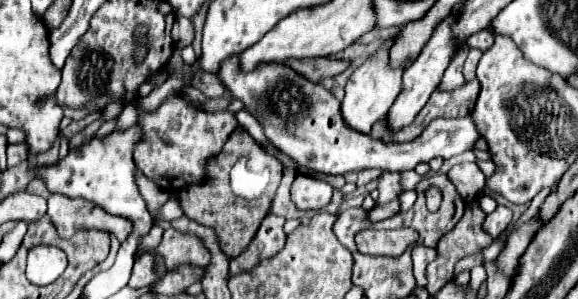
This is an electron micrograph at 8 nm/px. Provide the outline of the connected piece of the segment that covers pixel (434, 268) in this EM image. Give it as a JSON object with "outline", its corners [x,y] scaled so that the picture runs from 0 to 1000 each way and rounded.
{"outline":[[[813,682],[803,729],[789,749],[779,776],[772,779],[756,816],[758,856],[737,896],[737,930],[742,913],[753,913],[754,930],[744,936],[770,936],[773,946],[785,930],[785,883],[803,856],[844,829],[851,816],[851,796],[837,783],[834,742],[841,716],[824,689]]]}

